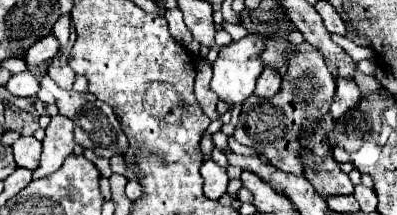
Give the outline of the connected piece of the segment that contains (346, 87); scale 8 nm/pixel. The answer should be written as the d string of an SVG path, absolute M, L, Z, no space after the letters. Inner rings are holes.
M337 78L337 90L335 90L335 98L333 98L333 104L331 104L331 116L335 120L339 116L345 116L347 110L355 108L359 98L361 98L361 92L359 92L355 80Z

